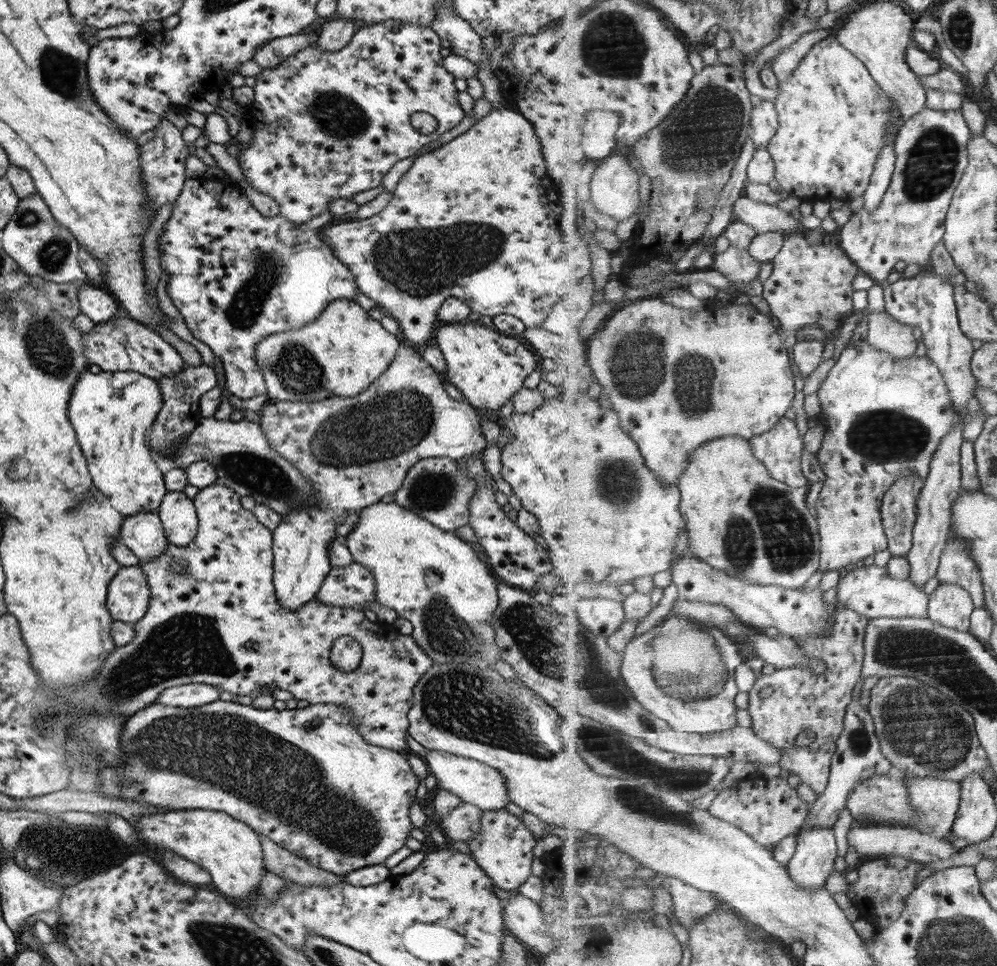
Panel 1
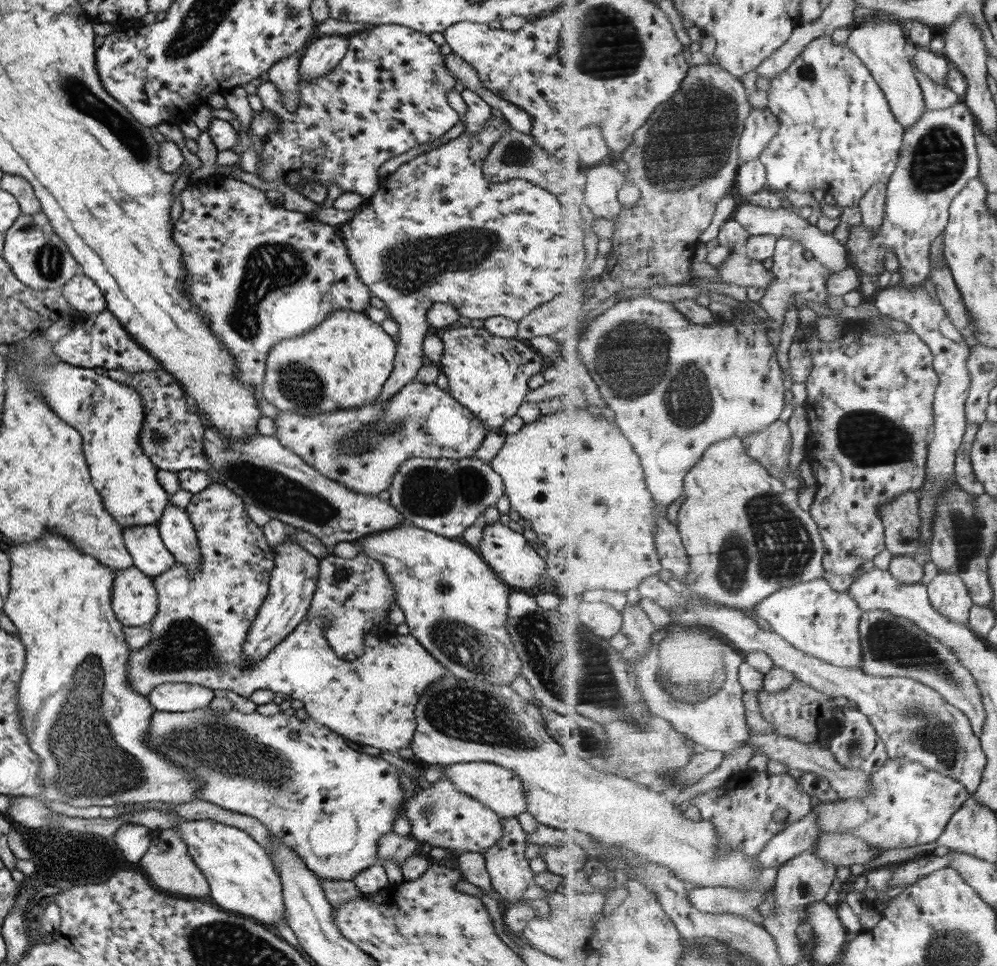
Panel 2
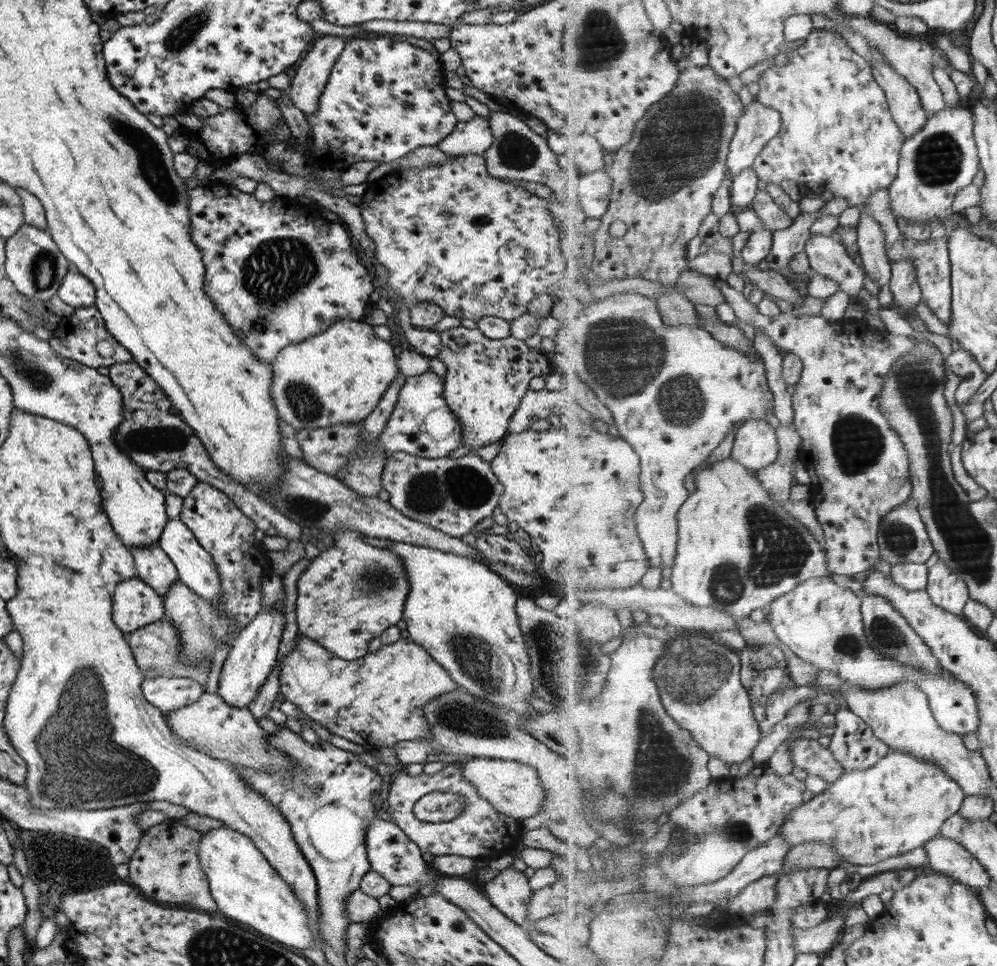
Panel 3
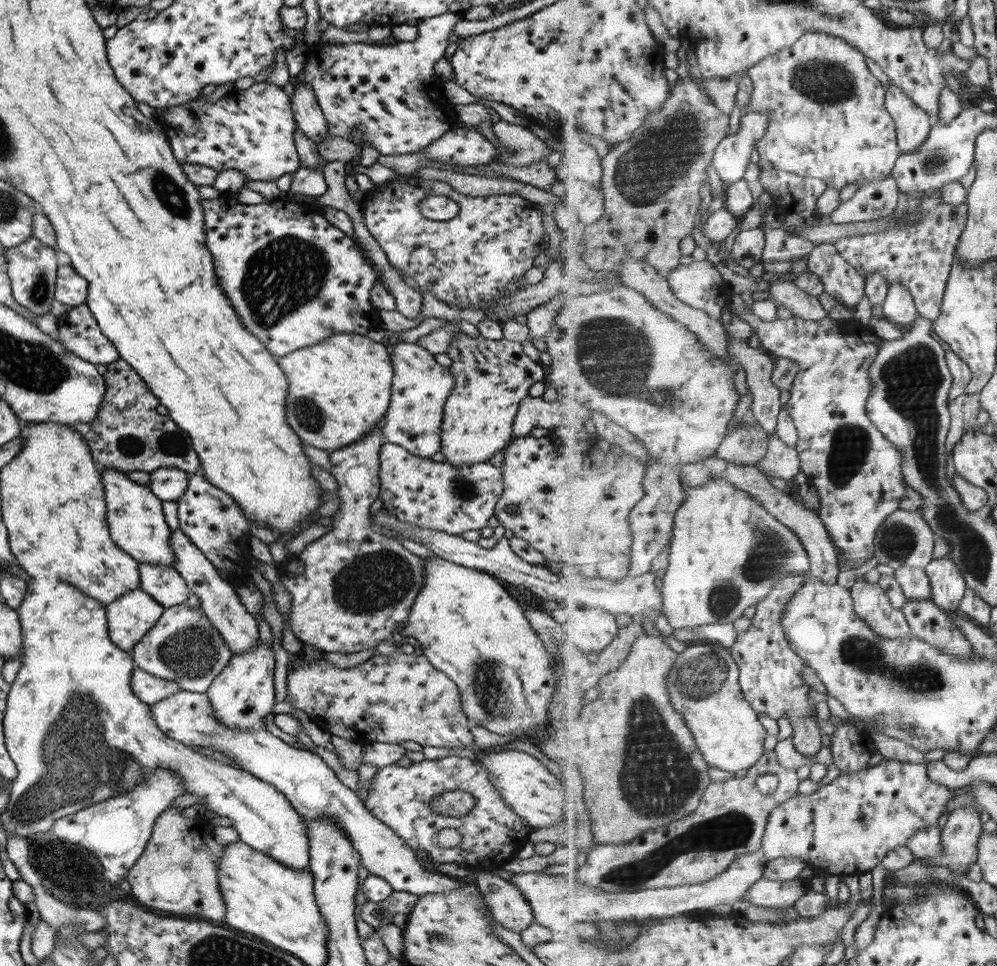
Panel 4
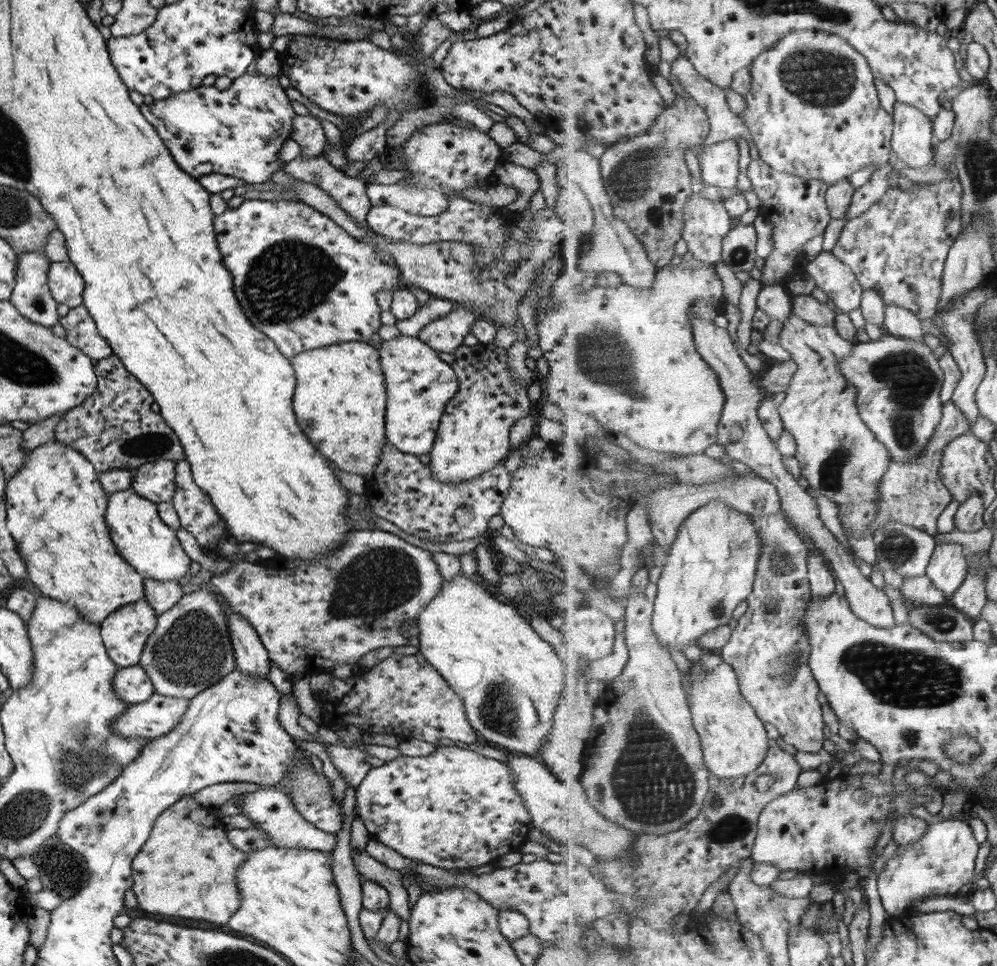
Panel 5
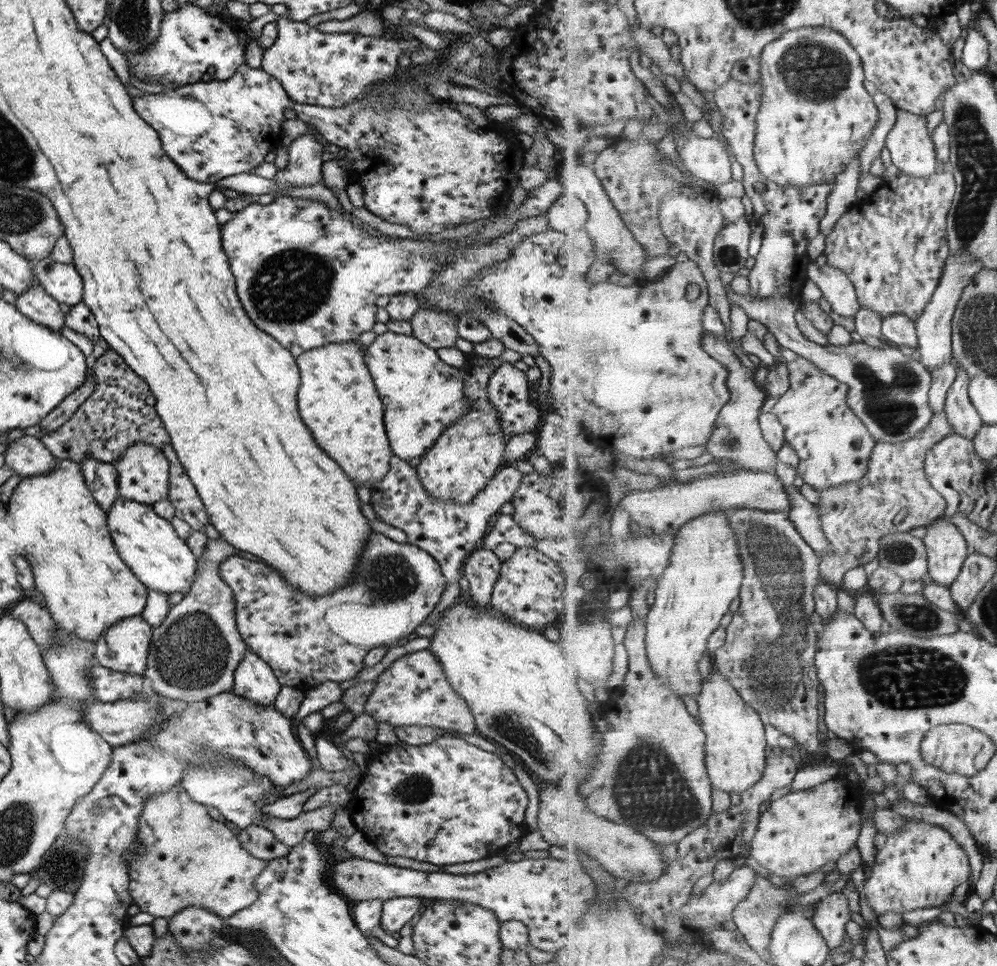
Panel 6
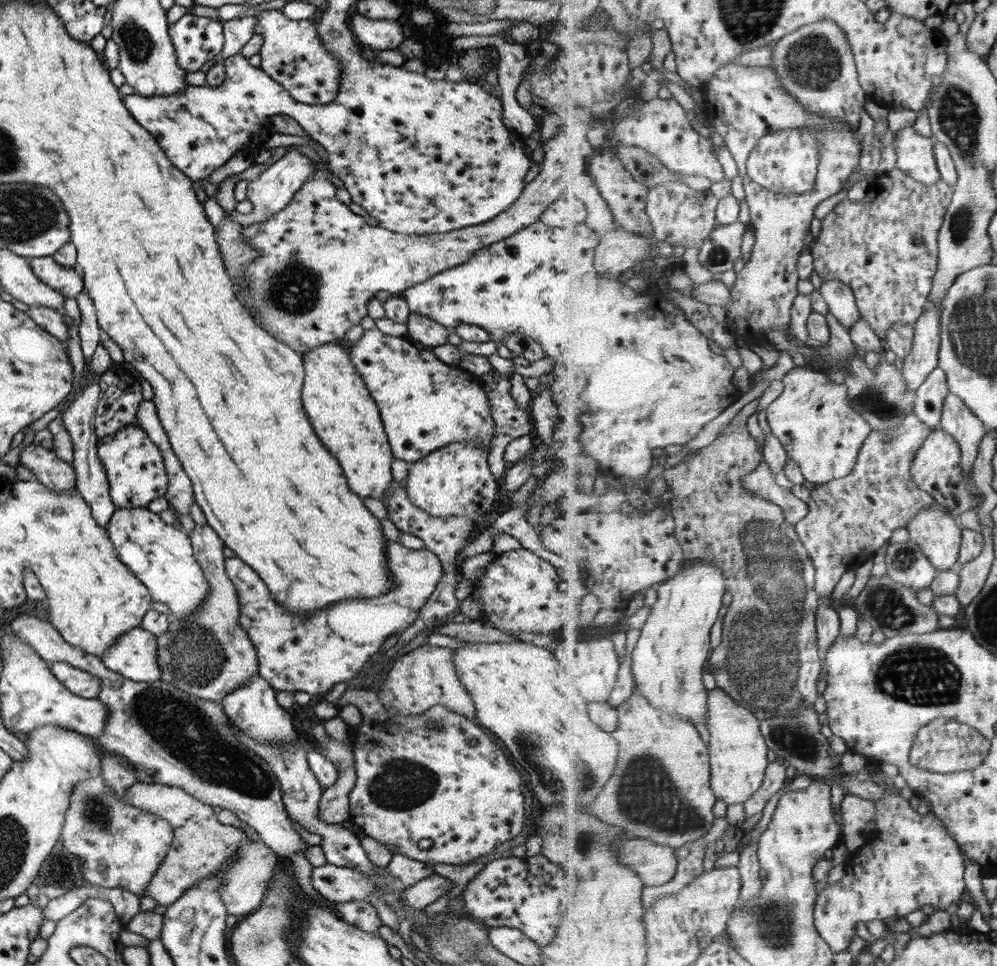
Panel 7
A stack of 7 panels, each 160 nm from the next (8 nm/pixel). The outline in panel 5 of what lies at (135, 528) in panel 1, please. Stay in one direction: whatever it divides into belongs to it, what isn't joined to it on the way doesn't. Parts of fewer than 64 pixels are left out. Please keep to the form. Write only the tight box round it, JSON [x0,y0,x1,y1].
[142,579,184,616]

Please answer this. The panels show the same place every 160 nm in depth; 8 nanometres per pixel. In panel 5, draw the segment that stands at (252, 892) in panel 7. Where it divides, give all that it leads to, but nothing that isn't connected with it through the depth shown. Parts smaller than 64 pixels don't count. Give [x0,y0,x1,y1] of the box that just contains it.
[131,794,247,924]

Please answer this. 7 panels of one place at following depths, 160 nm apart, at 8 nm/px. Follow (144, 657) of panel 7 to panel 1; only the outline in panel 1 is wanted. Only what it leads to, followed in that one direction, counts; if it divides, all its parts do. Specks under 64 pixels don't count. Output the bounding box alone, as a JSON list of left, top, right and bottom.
[105,565,149,624]

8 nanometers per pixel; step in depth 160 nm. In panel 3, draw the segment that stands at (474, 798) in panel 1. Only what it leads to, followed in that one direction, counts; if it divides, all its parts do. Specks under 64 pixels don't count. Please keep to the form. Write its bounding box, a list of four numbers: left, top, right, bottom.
[460,758,544,822]

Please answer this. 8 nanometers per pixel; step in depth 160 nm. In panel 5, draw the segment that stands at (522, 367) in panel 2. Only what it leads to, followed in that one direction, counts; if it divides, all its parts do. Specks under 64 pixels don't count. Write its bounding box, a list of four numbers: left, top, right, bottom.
[429,344,536,484]

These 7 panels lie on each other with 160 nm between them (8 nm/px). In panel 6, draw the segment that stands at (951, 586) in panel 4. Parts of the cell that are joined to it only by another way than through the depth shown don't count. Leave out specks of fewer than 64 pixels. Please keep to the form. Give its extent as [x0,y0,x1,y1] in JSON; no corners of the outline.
[923,516,970,587]

